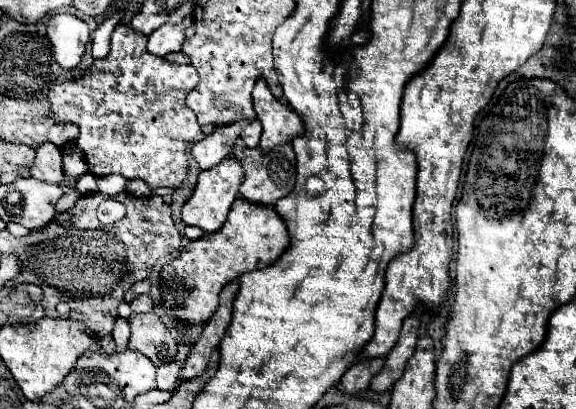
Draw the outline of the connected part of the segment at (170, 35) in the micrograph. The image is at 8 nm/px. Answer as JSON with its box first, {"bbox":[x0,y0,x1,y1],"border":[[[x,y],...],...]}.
{"bbox":[147,23,185,57],"border":[[[169,23],[161,25],[149,35],[147,51],[157,57],[165,57],[167,53],[181,51],[181,43],[185,41],[183,31],[185,31],[185,25],[169,25]]]}

